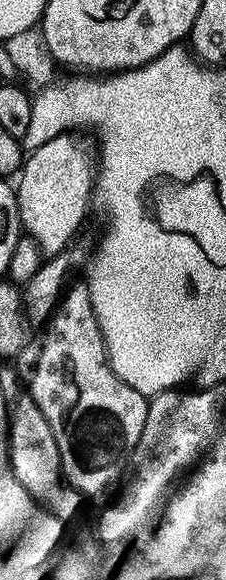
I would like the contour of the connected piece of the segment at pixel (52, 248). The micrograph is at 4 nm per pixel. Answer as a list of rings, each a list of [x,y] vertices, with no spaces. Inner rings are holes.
[[[74,133],[58,134],[53,140],[34,147],[26,155],[17,178],[17,204],[26,237],[39,245],[44,259],[57,256],[72,245],[75,233],[87,218],[95,189],[96,163],[93,150]]]

